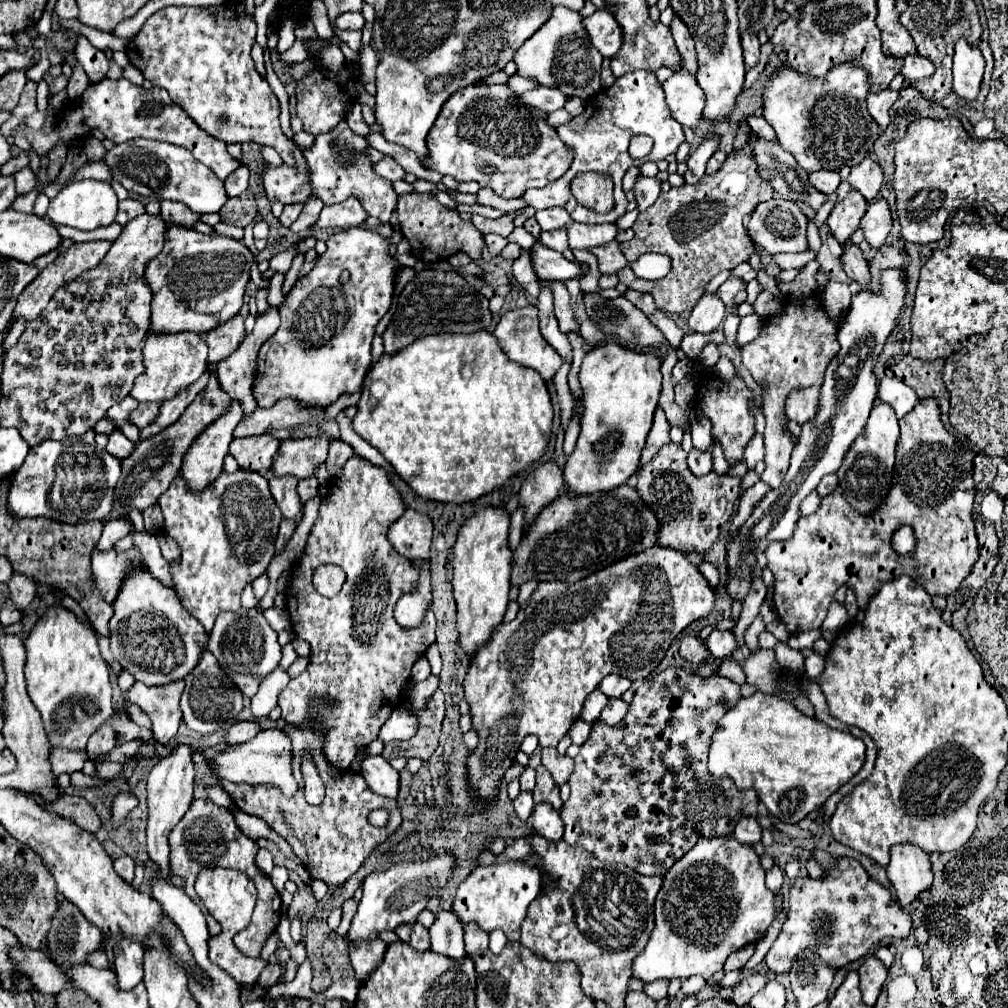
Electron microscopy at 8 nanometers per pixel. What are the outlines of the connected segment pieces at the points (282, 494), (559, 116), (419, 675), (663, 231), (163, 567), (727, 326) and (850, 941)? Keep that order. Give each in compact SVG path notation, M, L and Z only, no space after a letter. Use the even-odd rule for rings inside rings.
M266 473L266 479L270 483L270 491L274 501L278 503L284 519L300 523L304 515L304 503L300 501L296 493L298 479L296 477L272 477L272 473Z
M566 109L552 111L552 113L548 113L548 117L546 117L548 125L552 125L552 127L558 127L558 125L562 125L564 121L570 121L570 119L572 119L572 115L570 115Z
M424 659L416 661L414 667L412 667L412 679L414 681L424 681L428 675L430 675L430 663L424 661Z
M750 131L748 143L728 153L724 165L712 177L702 177L700 185L682 185L660 193L656 203L638 215L632 225L634 239L620 243L628 265L618 271L620 281L628 289L652 293L656 307L666 313L692 311L692 305L700 301L706 283L720 271L730 271L736 265L750 259L754 253L754 243L748 237L744 219L750 217L758 203L774 197L772 185L760 177L758 165L752 159L752 145L756 143L756 131ZM644 253L664 253L672 259L672 269L666 277L658 281L646 281L632 273L630 263L634 263Z
M134 527L130 531L130 535L134 539L134 545L142 551L142 557L144 557L148 569L152 571L152 575L158 577L164 585L172 585L172 579L170 579L170 573L168 573L168 561L160 553L160 545L158 545L156 535L146 531L146 529L136 531Z
M736 313L728 315L728 317L724 319L724 323L722 323L722 327L724 327L724 335L726 335L726 343L728 343L730 347L738 347L738 345L736 345L736 335L738 335L738 323L740 323L740 317L738 317Z
M836 857L836 863L838 863L836 869L828 871L828 877L822 877L820 881L816 881L814 877L808 877L808 875L798 877L794 881L794 885L790 887L788 917L786 917L782 931L780 931L778 939L774 941L772 949L766 953L766 965L774 973L788 971L804 949L812 949L814 953L818 953L824 959L824 963L828 963L834 969L840 969L840 967L864 957L870 951L870 947L876 945L878 941L882 941L884 937L906 937L910 933L912 921L910 921L908 911L904 911L890 897L888 889L884 889L874 879L870 879L868 873L864 871L864 867L856 859Z

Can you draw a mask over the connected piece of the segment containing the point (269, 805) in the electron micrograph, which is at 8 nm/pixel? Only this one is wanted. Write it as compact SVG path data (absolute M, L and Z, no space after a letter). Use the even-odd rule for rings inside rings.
M286 725L286 731L288 733L304 733L304 753L308 751L312 755L312 759L316 763L316 769L318 769L318 773L320 773L320 777L324 781L324 787L326 787L326 795L324 795L324 801L320 805L310 805L304 799L304 777L302 777L302 757L304 757L304 753L296 753L294 761L292 761L294 777L296 777L296 781L300 785L298 793L292 799L284 799L278 793L278 789L270 787L270 785L236 785L232 781L220 781L220 777L216 777L216 779L228 791L228 795L238 805L238 809L242 809L244 813L250 813L250 815L256 815L256 817L264 819L278 835L282 835L292 845L294 853L306 863L312 879L322 879L328 885L342 885L350 875L354 875L358 871L358 867L374 851L374 847L378 843L382 843L388 835L392 835L394 829L400 825L400 811L398 811L396 799L388 799L388 797L380 797L378 793L372 793L372 789L368 789L368 783L364 781L364 777L358 775L356 771L342 771L342 769L332 767L326 761L326 757L322 755L322 737L318 733L312 733L312 729L308 725ZM376 809L386 809L392 821L388 821L384 827L370 825L368 815L372 811L376 811Z

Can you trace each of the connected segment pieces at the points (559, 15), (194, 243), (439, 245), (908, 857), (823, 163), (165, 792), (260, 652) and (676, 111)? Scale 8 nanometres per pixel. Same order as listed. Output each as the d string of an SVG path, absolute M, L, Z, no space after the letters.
M556 7L552 17L516 51L516 73L536 81L544 87L560 89L564 95L578 95L590 99L600 91L600 65L602 55L590 43L588 33L582 29L582 17L566 7Z
M172 225L166 229L164 237L164 249L158 257L154 257L146 265L146 283L152 289L152 321L148 333L206 333L220 323L226 323L234 315L240 313L244 305L244 289L250 279L250 267L252 267L254 255L246 249L242 241L212 233L202 235L194 229L184 229L178 225Z
M404 193L398 199L398 221L400 231L412 243L412 253L422 261L448 259L458 251L466 251L472 259L480 259L484 251L482 233L472 225L472 221L460 219L458 211L440 205L432 193Z
M912 843L894 845L890 849L890 863L886 873L902 907L908 907L922 891L930 889L932 885L928 853Z
M838 65L824 79L810 79L786 67L776 71L764 89L764 119L776 131L778 143L794 155L804 171L838 171L848 163L854 167L878 137L878 125L866 111L866 93L866 73L856 65Z
M176 745L166 759L160 759L152 767L148 775L148 825L146 825L148 855L154 863L160 865L164 875L168 875L168 835L188 811L194 799L194 785L196 785L196 773L192 765L190 745Z
M240 609L238 613L220 613L220 617L216 617L214 629L210 631L208 649L214 653L224 673L228 673L228 677L246 697L256 695L262 679L278 667L282 657L278 645L278 633L256 609Z
M678 71L664 83L664 93L672 117L680 125L696 129L704 111L704 93L700 91L696 77L688 71Z

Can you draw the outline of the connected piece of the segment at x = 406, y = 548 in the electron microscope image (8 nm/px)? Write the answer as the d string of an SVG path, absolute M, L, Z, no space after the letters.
M406 509L404 515L390 525L388 541L400 555L408 557L412 563L428 559L432 541L432 519L414 509Z

